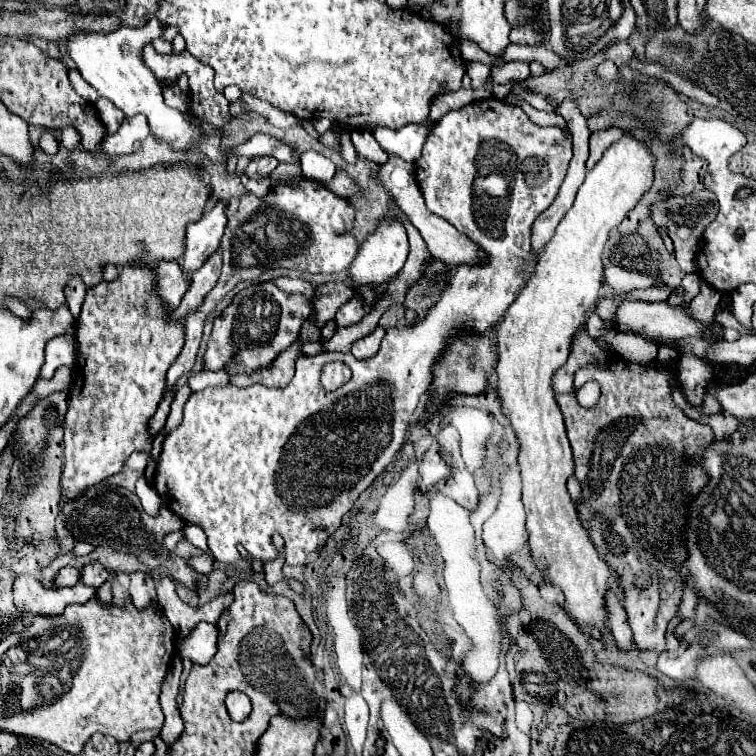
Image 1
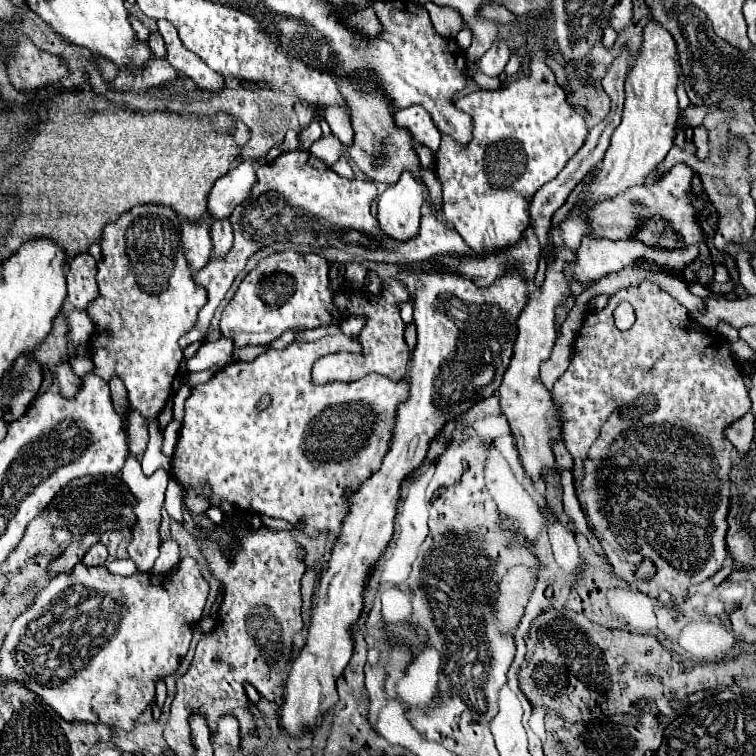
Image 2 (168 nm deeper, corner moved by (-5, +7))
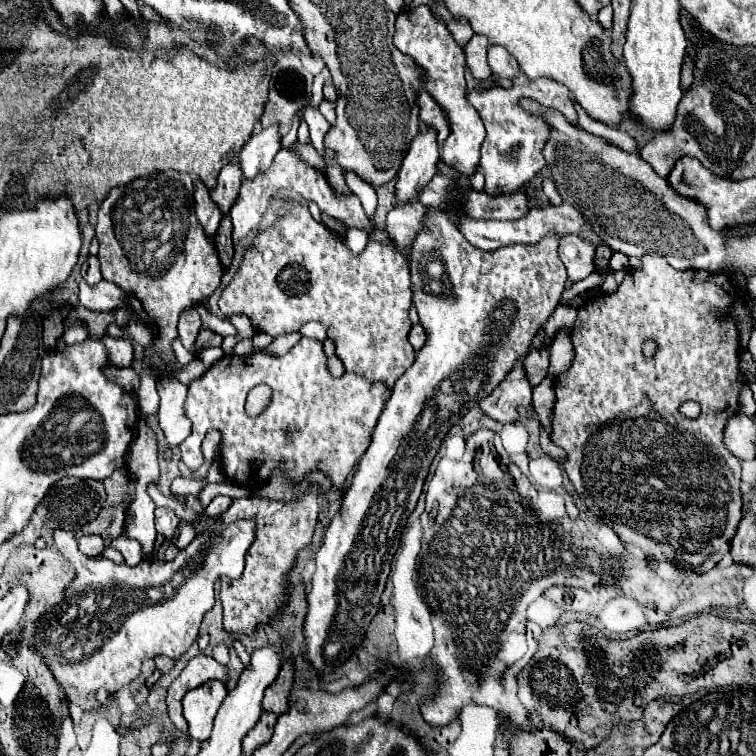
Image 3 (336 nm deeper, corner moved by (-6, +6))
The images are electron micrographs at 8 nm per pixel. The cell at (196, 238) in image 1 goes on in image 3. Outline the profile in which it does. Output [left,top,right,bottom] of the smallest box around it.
[239,125,281,179]

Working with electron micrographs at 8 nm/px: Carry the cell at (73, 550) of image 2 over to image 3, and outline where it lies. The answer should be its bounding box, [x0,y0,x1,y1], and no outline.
[77,505,125,539]

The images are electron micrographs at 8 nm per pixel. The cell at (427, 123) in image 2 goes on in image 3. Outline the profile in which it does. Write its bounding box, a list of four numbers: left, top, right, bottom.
[417,91,449,145]

